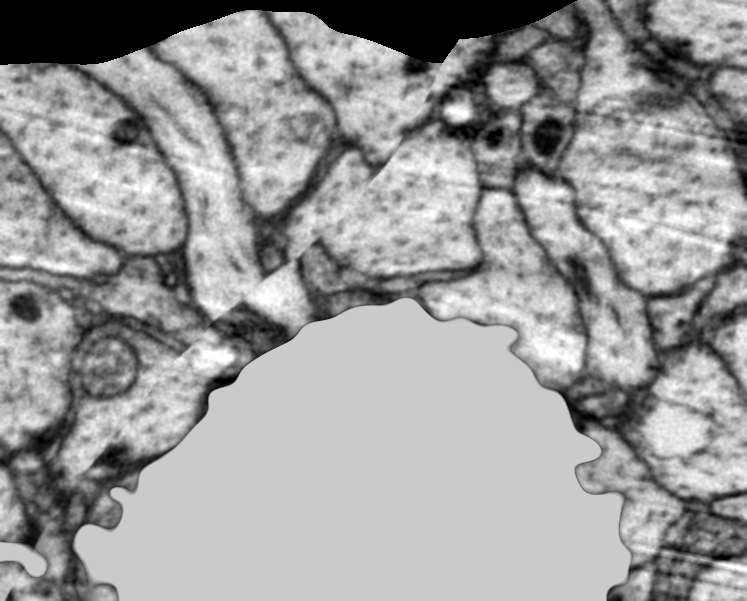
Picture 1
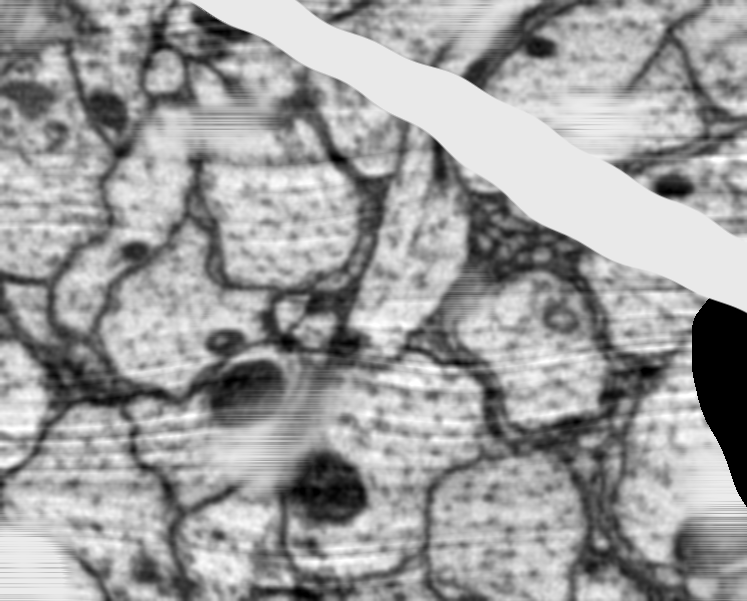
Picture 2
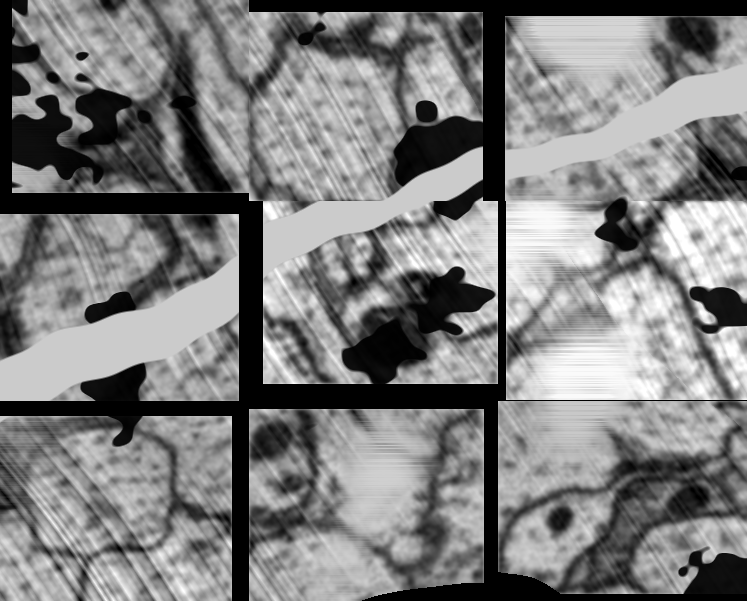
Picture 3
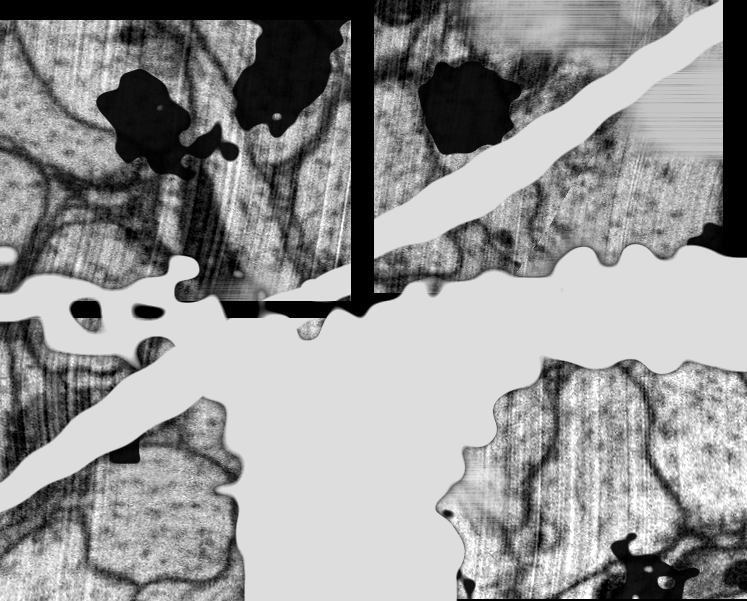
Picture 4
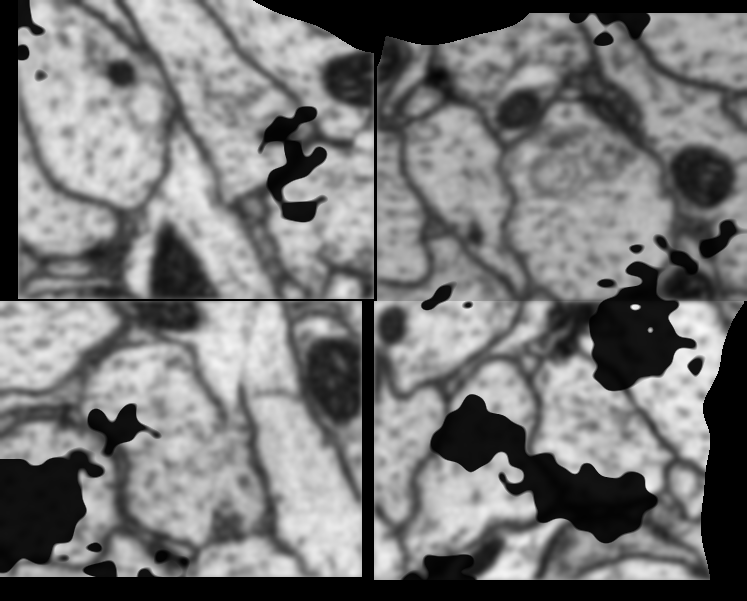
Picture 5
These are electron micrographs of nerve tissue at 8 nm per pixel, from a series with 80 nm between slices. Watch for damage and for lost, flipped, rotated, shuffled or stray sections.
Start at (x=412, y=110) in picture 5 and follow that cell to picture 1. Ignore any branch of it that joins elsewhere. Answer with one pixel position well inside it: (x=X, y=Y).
(x=509, y=85)

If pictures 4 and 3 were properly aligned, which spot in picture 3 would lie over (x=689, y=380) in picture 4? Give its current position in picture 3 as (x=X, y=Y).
(x=656, y=369)

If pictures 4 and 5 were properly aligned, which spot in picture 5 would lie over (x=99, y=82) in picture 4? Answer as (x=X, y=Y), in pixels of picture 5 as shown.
(x=82, y=135)

